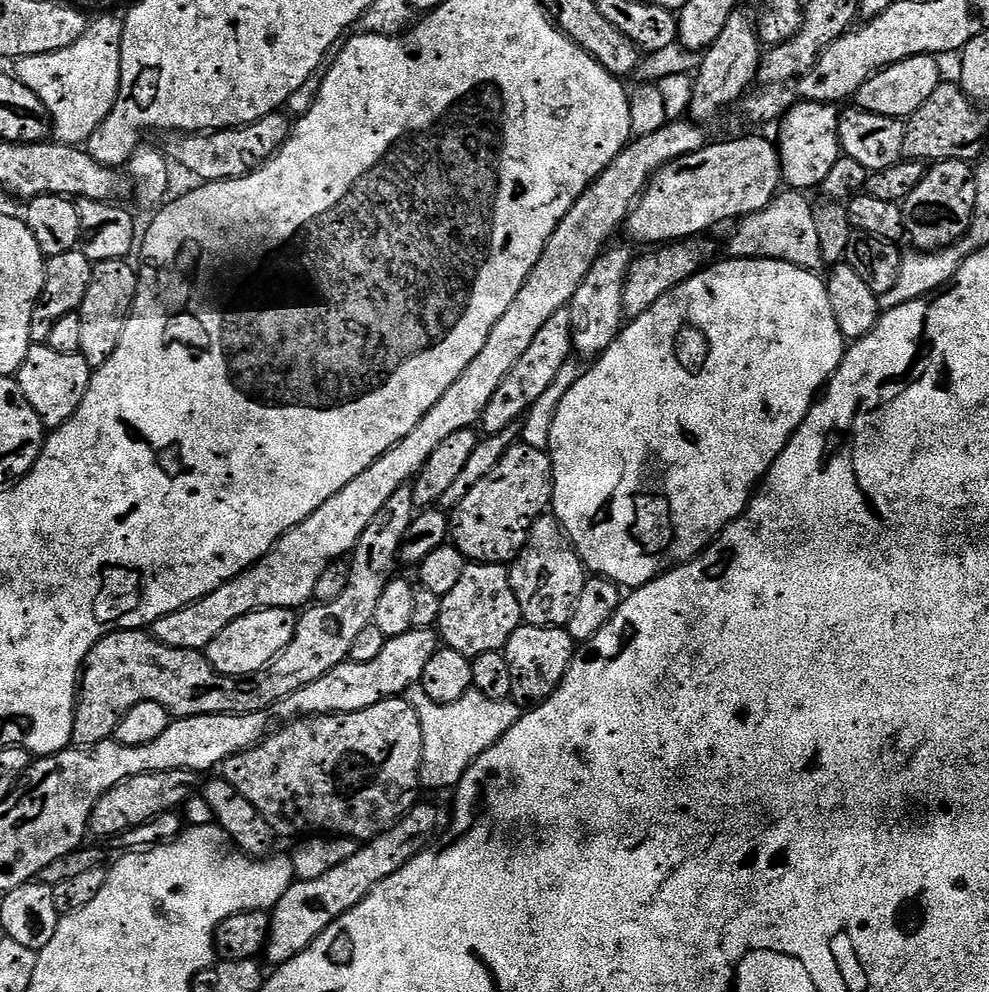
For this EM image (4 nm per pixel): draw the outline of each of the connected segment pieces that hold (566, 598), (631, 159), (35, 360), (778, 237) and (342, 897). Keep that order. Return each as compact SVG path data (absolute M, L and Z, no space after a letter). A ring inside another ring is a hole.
M545 514L532 523L528 540L512 561L508 577L518 598L523 623L562 628L570 622L570 614L574 614L574 602L578 602L578 594L582 594L586 569L560 521L555 515Z
M684 118L675 120L664 124L662 130L654 130L654 134L635 137L620 151L618 158L614 158L614 162L610 162L610 166L606 166L606 170L599 178L579 196L574 202L574 206L570 206L566 218L562 218L562 222L546 242L546 246L542 250L542 258L538 258L534 270L530 270L522 290L518 290L518 298L514 298L514 302L510 302L506 314L502 314L502 318L498 318L498 322L494 322L494 330L490 330L490 338L486 338L486 346L482 346L478 358L474 358L474 362L470 362L470 366L466 366L466 370L462 370L458 382L454 382L454 386L450 386L450 390L446 390L446 394L442 394L442 398L438 398L438 402L434 402L434 406L430 406L430 410L426 410L422 422L418 422L418 426L414 426L414 430L410 430L410 434L406 434L406 438L402 438L402 442L398 442L390 450L386 450L386 454L382 454L382 458L378 458L369 468L362 470L362 474L358 474L358 478L354 478L354 482L346 482L346 486L342 486L342 490L338 490L338 494L334 494L334 498L322 502L322 506L318 506L318 510L314 510L314 514L310 514L310 518L306 518L298 526L294 526L286 534L282 534L279 542L257 564L250 566L230 582L218 586L218 590L206 594L198 602L194 602L174 614L166 614L155 620L150 626L152 635L166 646L199 652L207 649L208 644L214 642L214 638L218 638L218 634L222 634L222 630L226 630L226 626L230 626L230 622L242 618L248 612L254 612L258 608L303 609L312 600L314 585L318 582L318 577L326 571L326 566L330 566L336 560L344 560L351 553L358 542L358 538L362 538L362 530L366 530L366 526L370 526L374 514L378 514L378 510L382 510L382 506L386 506L389 498L394 498L397 490L415 480L416 475L422 470L422 466L426 466L426 458L430 458L430 454L434 454L438 445L448 436L455 434L457 430L476 428L479 425L480 416L486 410L491 396L498 391L498 386L502 386L506 374L510 374L510 370L514 370L514 365L522 359L522 354L526 354L526 349L534 343L534 337L538 335L538 330L542 330L542 326L546 326L550 314L558 314L558 310L569 307L571 299L574 298L574 290L578 290L578 286L582 286L582 278L586 278L586 274L590 274L590 266L594 266L594 262L599 258L601 252L605 251L606 245L609 243L607 240L619 228L621 231L628 215L635 208L637 200L643 196L645 188L648 187L648 181L656 173L661 172L670 162L694 154L698 149L705 147L706 139L704 140L705 129L703 127L697 126Z
M33 343L28 347L26 358L14 379L19 384L26 402L34 406L34 414L38 414L45 429L51 430L66 423L74 414L74 410L82 406L82 398L86 398L93 371L79 352L58 354L58 350L54 350L47 343Z
M781 190L761 212L743 217L728 240L727 255L733 260L781 260L808 271L823 267L821 242L814 204L803 191Z
M417 803L390 831L357 847L352 858L346 858L320 878L289 883L286 894L282 894L276 907L271 909L272 929L268 935L268 944L262 951L263 959L268 959L272 966L279 966L302 954L302 950L306 950L306 946L310 946L314 938L318 938L318 934L326 930L326 926L358 906L358 902L362 902L362 898L366 898L366 894L370 894L370 890L374 890L378 882L394 874L429 847L437 839L436 827L439 824L440 812L434 805Z

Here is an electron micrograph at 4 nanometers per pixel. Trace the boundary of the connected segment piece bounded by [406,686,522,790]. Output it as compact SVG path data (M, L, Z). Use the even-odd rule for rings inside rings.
M419 686L409 688L406 698L422 722L422 762L420 763L420 783L425 789L448 788L456 785L466 774L466 770L494 742L514 726L522 715L522 708L517 701L509 698L495 700L486 698L486 694L475 690L467 692L458 702L439 704L426 694Z

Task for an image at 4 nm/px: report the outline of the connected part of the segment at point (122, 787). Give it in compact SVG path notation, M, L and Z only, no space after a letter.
M170 770L126 778L126 782L118 782L118 786L110 786L110 790L106 790L102 798L98 798L88 819L88 831L93 837L96 835L118 838L123 832L134 830L134 826L142 826L162 814L177 811L194 795L197 788L197 773L190 771Z

